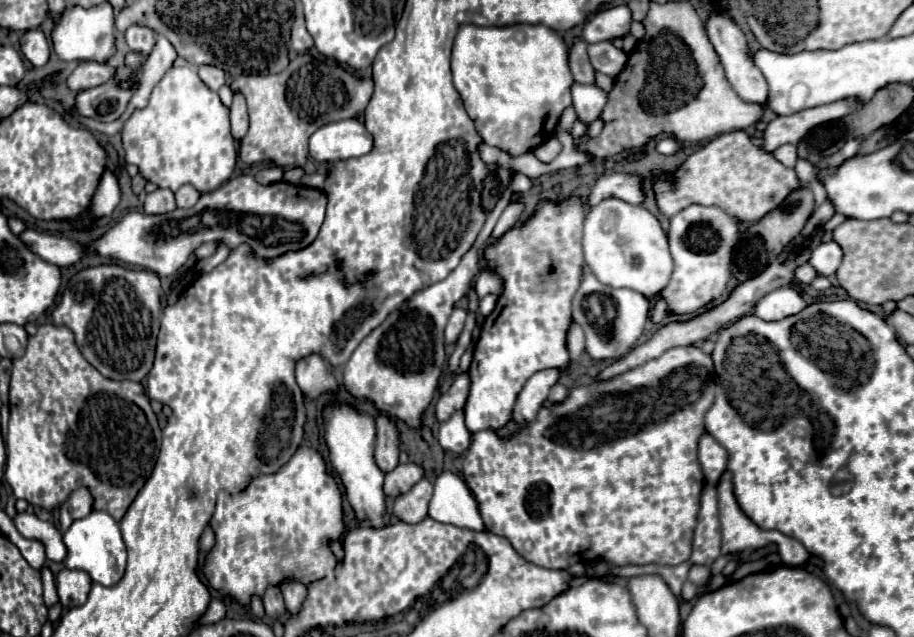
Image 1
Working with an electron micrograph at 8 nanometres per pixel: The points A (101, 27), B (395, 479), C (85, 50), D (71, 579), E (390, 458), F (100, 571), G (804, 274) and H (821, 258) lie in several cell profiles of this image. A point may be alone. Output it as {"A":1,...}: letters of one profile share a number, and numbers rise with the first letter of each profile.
{"A":1,"B":2,"C":1,"D":3,"E":4,"F":5,"G":6,"H":7}

